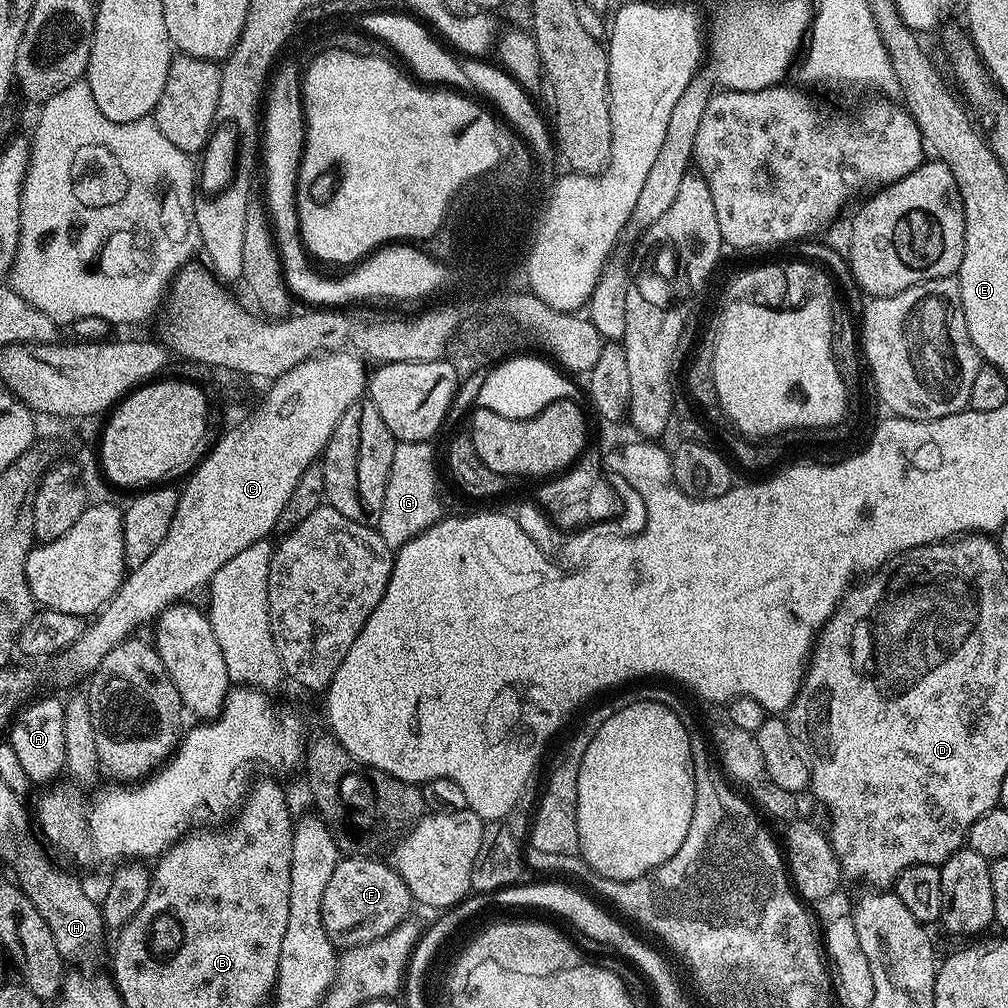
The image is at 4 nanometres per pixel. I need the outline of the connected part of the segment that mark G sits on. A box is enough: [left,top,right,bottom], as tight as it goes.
[378,441,441,550]

